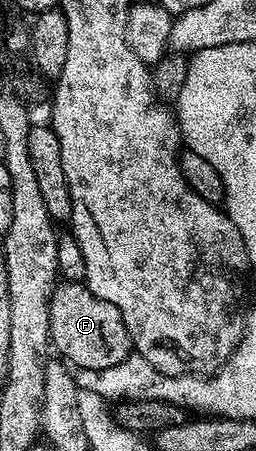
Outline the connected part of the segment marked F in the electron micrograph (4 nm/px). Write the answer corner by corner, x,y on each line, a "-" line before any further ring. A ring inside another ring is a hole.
61,281
52,292
48,303
49,341
65,357
67,363
72,362
81,371
105,370
114,364
121,363
131,354
133,345
121,313
114,304
108,304
98,296
94,296
85,283
79,281

